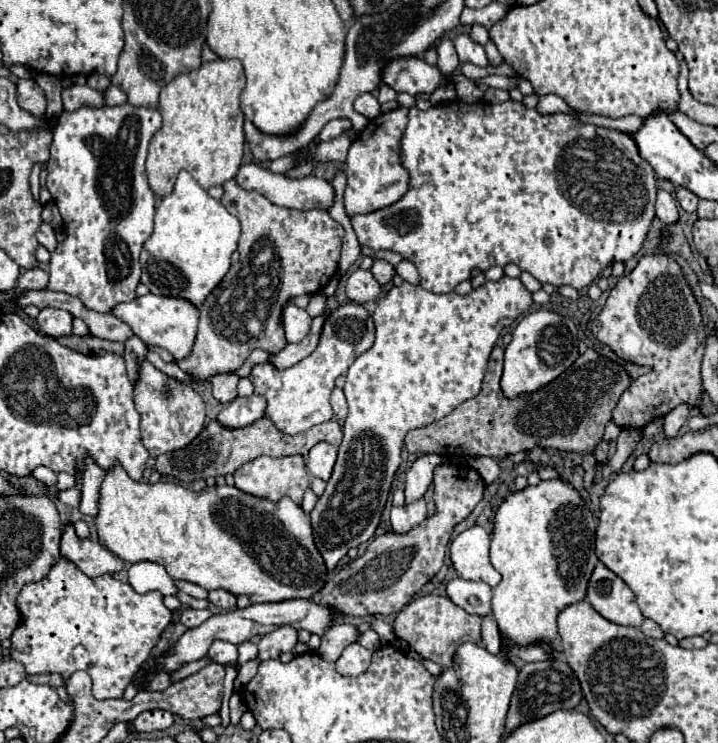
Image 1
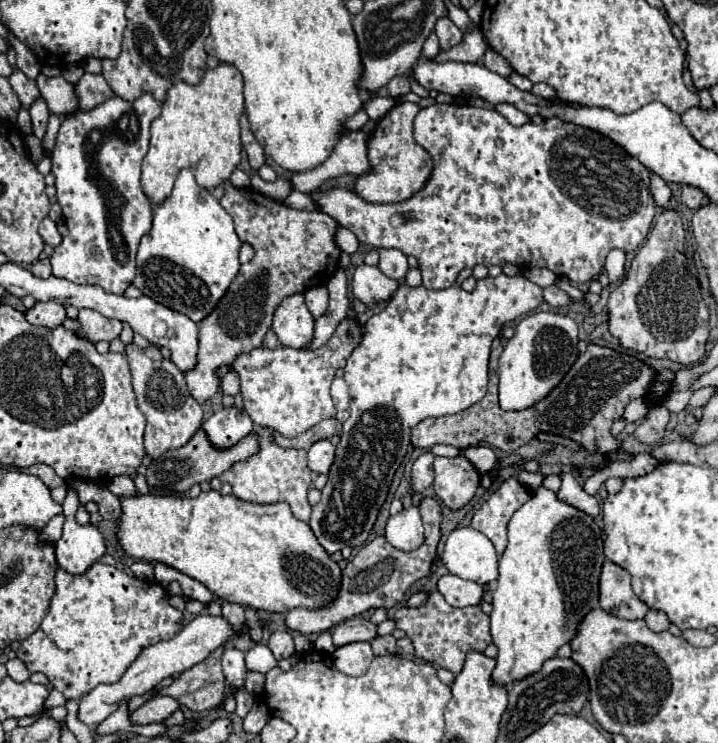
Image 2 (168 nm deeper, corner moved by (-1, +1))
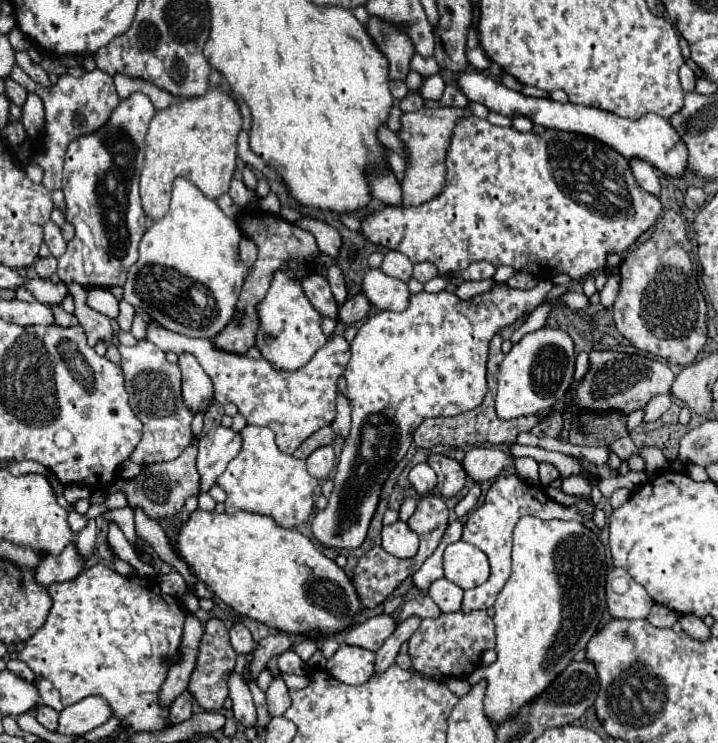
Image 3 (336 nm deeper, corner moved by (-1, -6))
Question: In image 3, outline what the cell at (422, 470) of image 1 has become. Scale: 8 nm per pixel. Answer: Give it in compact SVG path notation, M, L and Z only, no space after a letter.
M419 463L409 471L409 481L413 485L413 489L419 495L427 495L433 491L433 487L437 485L437 477L435 471L427 465L427 463Z

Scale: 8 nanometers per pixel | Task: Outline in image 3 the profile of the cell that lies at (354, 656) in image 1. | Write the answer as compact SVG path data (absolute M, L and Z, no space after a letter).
M341 645L337 653L327 661L327 673L347 685L361 685L373 675L375 653L363 647Z

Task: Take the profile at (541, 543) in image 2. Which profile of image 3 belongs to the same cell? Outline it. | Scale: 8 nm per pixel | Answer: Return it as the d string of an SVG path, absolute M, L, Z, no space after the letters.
M521 517L513 531L513 571L505 587L501 589L495 609L495 631L497 631L497 661L489 667L475 669L467 681L471 685L481 679L487 683L485 693L485 715L491 725L503 725L517 717L517 711L541 695L553 679L571 663L573 655L585 649L587 641L597 633L605 603L605 571L607 555L599 541L599 535L589 531L577 521L543 521L537 517Z

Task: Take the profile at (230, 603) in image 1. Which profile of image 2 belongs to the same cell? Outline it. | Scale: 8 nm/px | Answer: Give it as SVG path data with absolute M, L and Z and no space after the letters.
M223 602L223 618L229 620L229 624L233 624L233 628L241 628L241 624L245 622L245 614L243 614L243 606L241 604L233 604L233 602Z

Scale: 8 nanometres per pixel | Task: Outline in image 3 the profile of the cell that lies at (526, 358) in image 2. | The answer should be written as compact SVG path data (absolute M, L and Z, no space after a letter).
M543 327L535 333L525 335L513 349L505 355L499 367L499 385L495 411L499 419L515 419L523 415L541 415L563 401L575 369L573 341L565 331Z

